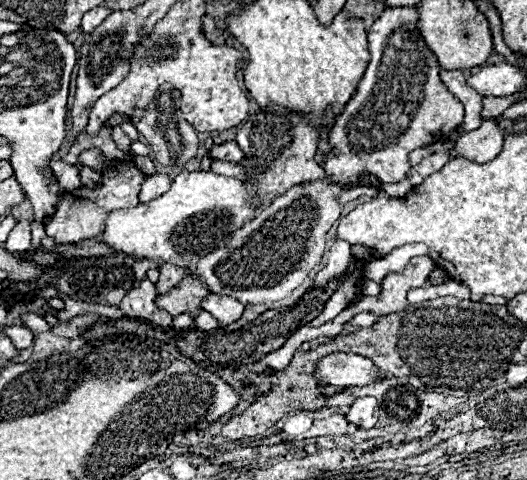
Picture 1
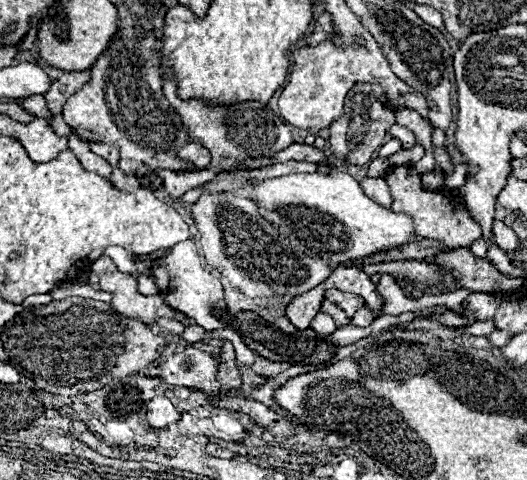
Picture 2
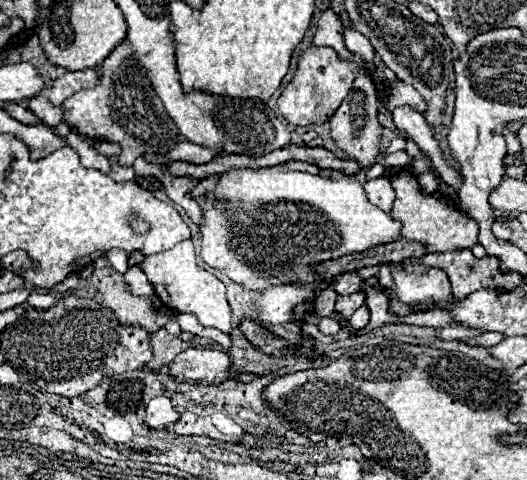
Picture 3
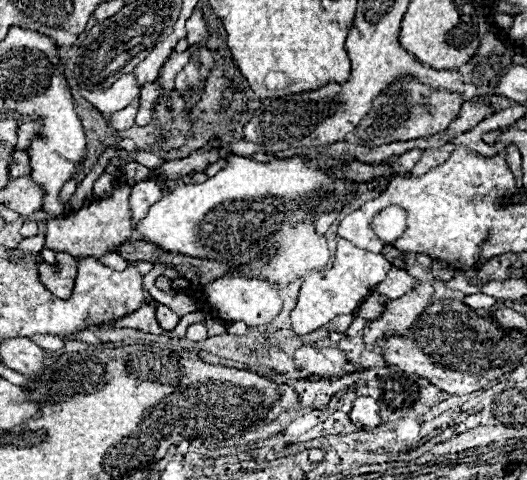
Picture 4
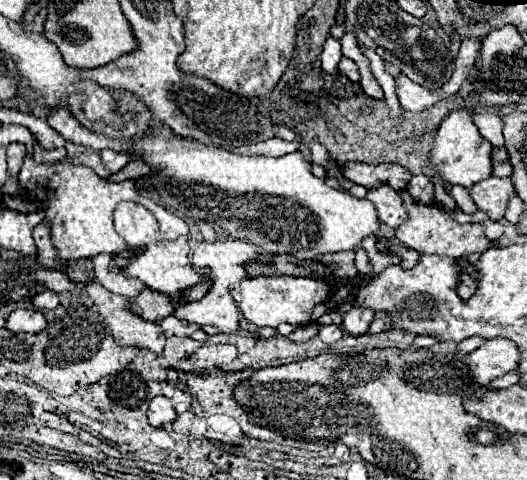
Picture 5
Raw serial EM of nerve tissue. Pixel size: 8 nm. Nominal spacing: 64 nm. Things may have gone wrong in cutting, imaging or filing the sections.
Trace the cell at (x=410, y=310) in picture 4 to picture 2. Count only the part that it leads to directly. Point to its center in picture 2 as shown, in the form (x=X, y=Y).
(x=127, y=300)

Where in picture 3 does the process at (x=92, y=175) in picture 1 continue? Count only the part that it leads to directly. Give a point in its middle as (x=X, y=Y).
(x=427, y=182)

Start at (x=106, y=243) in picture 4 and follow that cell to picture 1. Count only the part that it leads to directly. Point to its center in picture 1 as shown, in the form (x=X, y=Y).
(x=81, y=215)

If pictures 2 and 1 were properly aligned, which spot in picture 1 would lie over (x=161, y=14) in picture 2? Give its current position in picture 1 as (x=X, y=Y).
(x=365, y=14)

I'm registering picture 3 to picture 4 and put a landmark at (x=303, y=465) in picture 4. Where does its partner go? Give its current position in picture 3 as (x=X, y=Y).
(x=223, y=465)

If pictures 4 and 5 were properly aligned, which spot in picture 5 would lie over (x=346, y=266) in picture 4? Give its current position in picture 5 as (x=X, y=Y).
(x=180, y=266)

